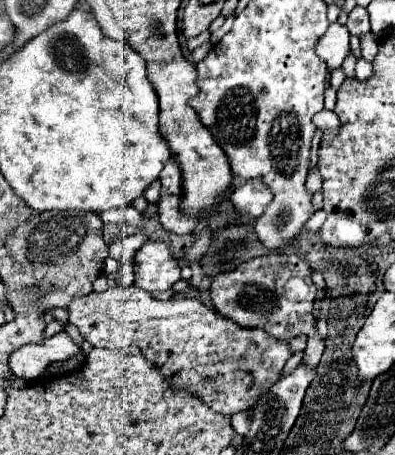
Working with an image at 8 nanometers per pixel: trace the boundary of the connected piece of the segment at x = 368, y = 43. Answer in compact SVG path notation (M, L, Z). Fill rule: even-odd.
M372 31L364 34L360 37L360 47L362 58L368 62L372 62L378 53L378 38L376 38L376 35Z

